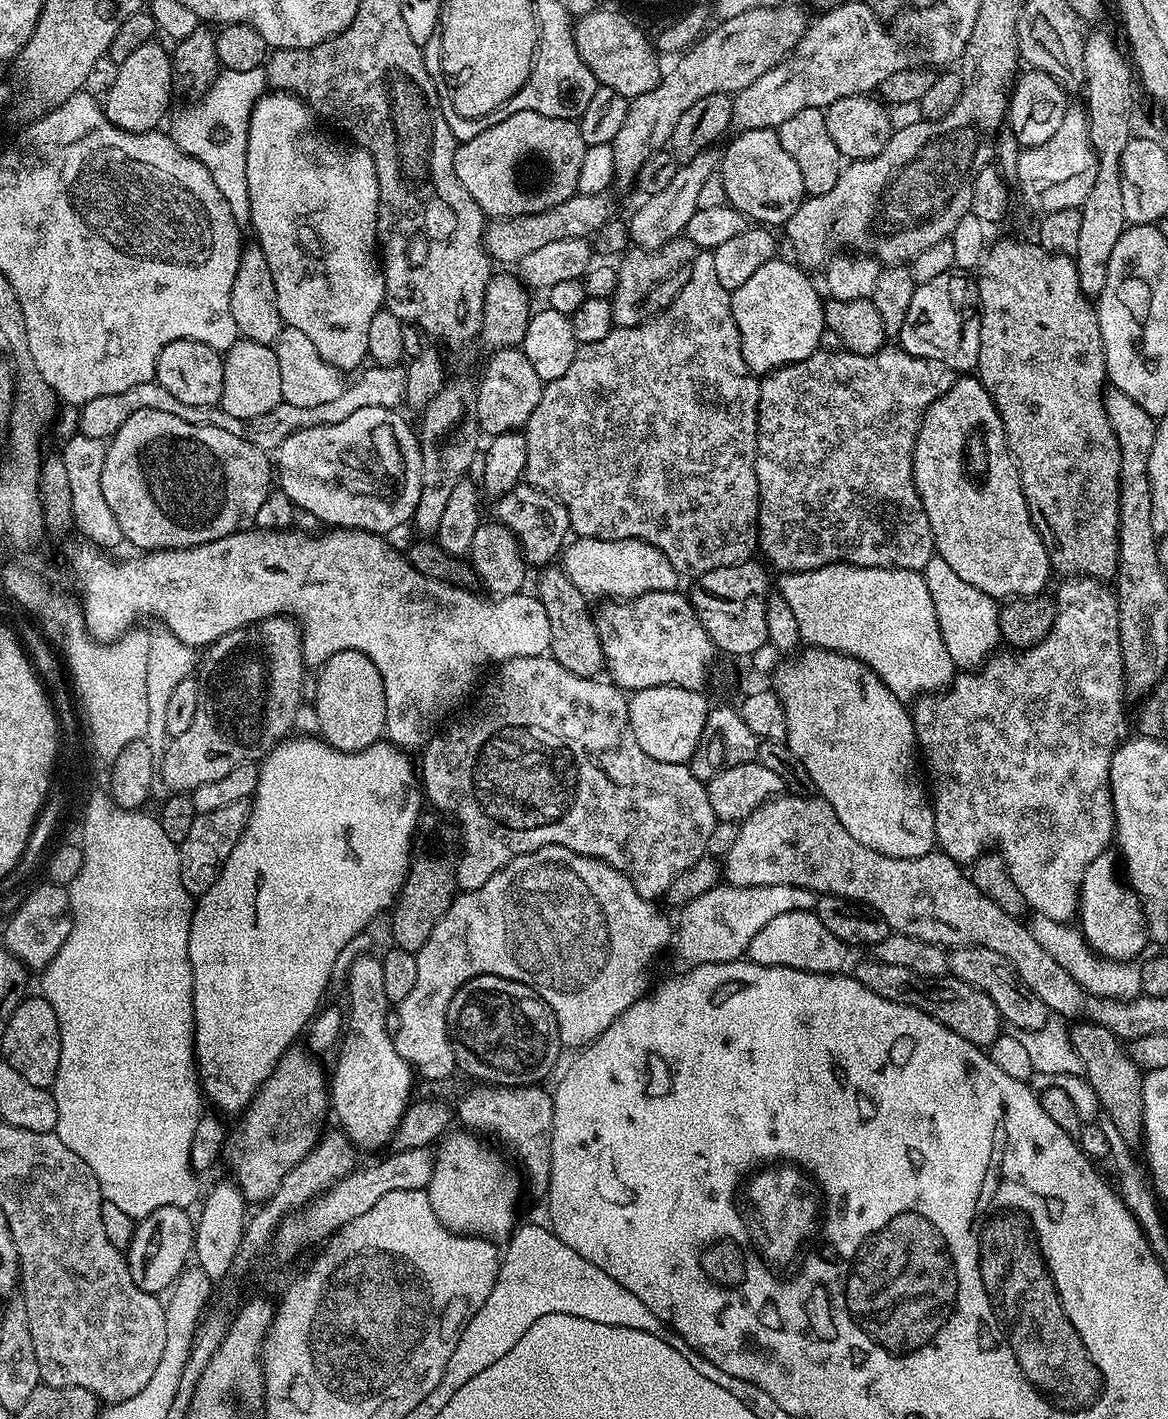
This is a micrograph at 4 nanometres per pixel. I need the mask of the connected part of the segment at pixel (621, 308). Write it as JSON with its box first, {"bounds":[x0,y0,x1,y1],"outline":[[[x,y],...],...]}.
{"bounds":[610,238,697,328],"outline":[[[686,238],[671,240],[657,248],[629,251],[620,261],[625,260],[616,268],[617,286],[610,297],[613,325],[633,328],[663,312],[668,303],[680,293],[686,270],[691,268],[697,251],[696,244]]]}

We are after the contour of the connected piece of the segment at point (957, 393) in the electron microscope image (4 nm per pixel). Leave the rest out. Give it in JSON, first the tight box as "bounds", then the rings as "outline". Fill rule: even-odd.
{"bounds":[912,375,1054,602],"outline":[[[957,375],[952,381],[950,390],[946,390],[946,394],[939,396],[925,410],[924,420],[920,423],[920,429],[914,442],[912,473],[914,474],[914,486],[918,490],[918,498],[926,510],[926,518],[930,518],[930,530],[936,543],[935,555],[943,558],[953,568],[954,574],[958,574],[958,578],[963,578],[966,582],[970,582],[970,586],[982,590],[982,594],[991,596],[997,602],[1003,601],[1005,598],[1029,598],[1038,596],[1045,591],[1044,587],[1048,584],[1048,575],[1053,575],[1054,569],[1050,558],[1046,554],[1046,546],[1042,542],[1038,530],[1032,524],[1032,515],[1030,514],[1028,503],[1024,497],[1024,491],[1020,485],[1020,471],[1016,469],[1016,462],[1012,459],[1012,453],[1008,450],[1008,441],[1004,439],[1002,418],[990,398],[990,394],[984,389],[984,383],[975,375]]]}

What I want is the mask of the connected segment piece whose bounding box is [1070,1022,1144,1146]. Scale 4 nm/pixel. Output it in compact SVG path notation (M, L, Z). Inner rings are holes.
M1073 1023L1070 1028L1070 1042L1078 1058L1082 1060L1083 1077L1094 1090L1101 1113L1114 1121L1114 1126L1118 1129L1118 1134L1122 1134L1124 1141L1130 1146L1139 1145L1144 1139L1144 1077L1140 1065L1132 1060L1131 1051L1125 1047L1119 1036L1115 1036L1101 1024Z

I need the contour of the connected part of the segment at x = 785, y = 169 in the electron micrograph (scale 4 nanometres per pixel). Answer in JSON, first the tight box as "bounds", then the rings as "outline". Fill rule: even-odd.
{"bounds":[718,128,806,226],"outline":[[[745,128],[727,141],[728,149],[718,160],[718,175],[726,190],[726,201],[749,221],[760,226],[783,226],[806,199],[802,173],[794,158],[782,147],[775,128]]]}

